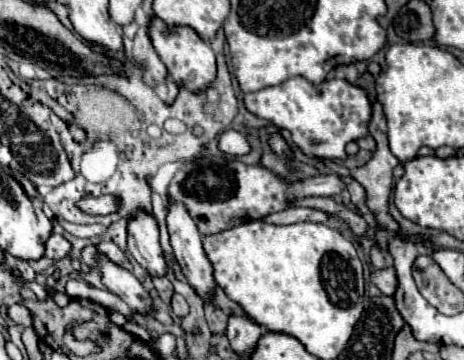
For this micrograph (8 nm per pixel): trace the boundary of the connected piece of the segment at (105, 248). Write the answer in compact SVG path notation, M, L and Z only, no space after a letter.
M108 241L108 243L98 243L96 249L98 249L104 257L108 257L112 263L116 263L116 265L126 267L128 271L132 271L132 263L130 263L130 259L126 257L126 253L122 253L122 251L118 249L116 243L112 243L112 241Z

